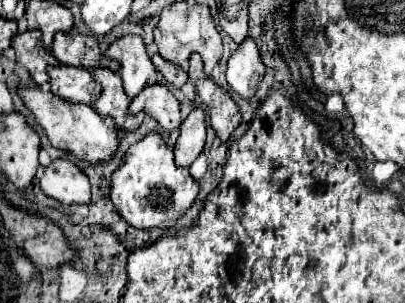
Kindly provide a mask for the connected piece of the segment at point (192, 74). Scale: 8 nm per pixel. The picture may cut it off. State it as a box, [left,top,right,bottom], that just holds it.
[189,54,241,144]

